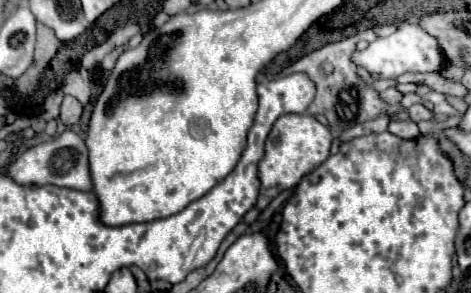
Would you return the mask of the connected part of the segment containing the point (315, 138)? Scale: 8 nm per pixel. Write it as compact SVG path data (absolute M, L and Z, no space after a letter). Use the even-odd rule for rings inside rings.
M282 115L274 123L266 147L264 157L258 163L258 179L260 179L260 195L258 195L258 209L264 209L276 195L280 195L286 189L296 187L302 177L312 173L320 163L324 163L330 157L330 145L332 145L332 133L328 127L318 123L312 115Z

